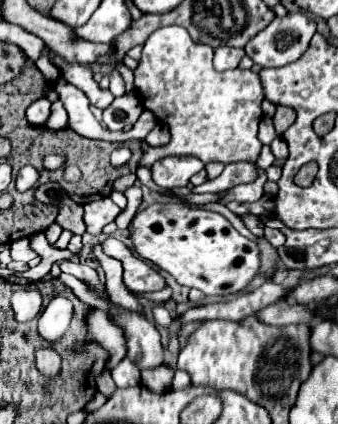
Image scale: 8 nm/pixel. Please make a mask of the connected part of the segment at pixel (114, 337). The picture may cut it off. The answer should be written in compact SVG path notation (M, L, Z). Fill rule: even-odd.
M91 308L87 315L88 327L91 329L89 333L89 341L97 339L97 343L101 343L103 349L109 351L109 365L107 369L113 369L123 357L125 357L125 339L119 327L111 321L106 312Z

